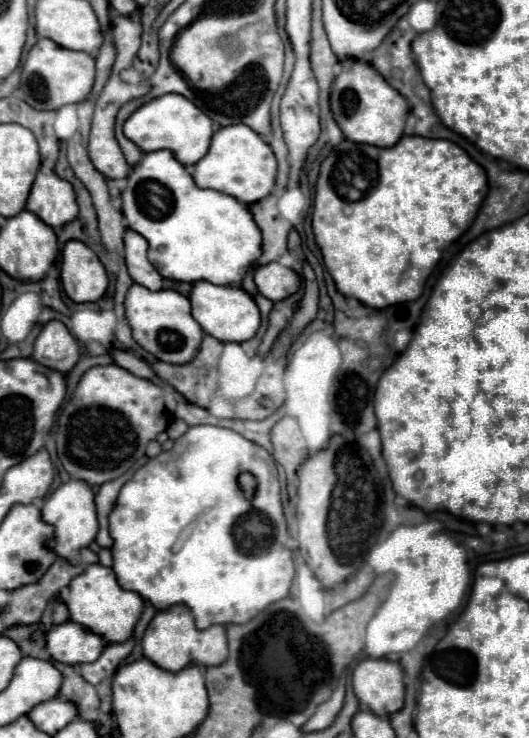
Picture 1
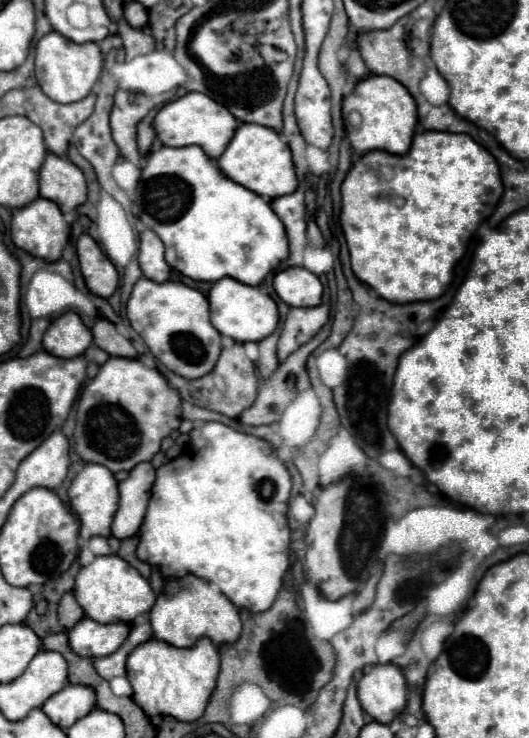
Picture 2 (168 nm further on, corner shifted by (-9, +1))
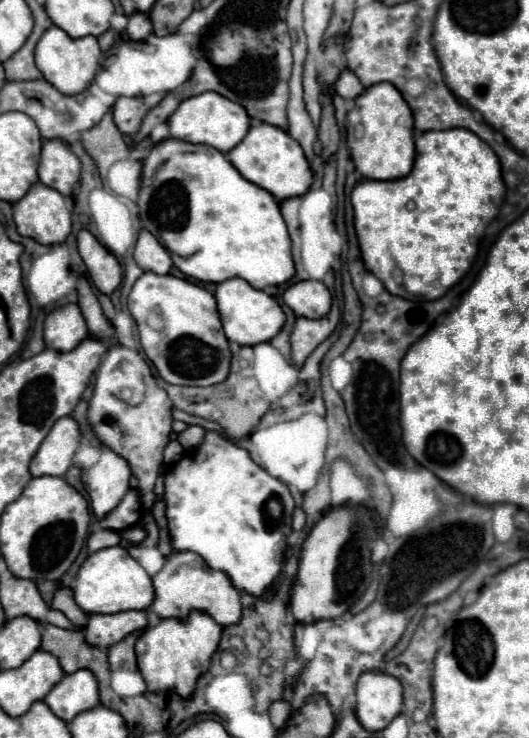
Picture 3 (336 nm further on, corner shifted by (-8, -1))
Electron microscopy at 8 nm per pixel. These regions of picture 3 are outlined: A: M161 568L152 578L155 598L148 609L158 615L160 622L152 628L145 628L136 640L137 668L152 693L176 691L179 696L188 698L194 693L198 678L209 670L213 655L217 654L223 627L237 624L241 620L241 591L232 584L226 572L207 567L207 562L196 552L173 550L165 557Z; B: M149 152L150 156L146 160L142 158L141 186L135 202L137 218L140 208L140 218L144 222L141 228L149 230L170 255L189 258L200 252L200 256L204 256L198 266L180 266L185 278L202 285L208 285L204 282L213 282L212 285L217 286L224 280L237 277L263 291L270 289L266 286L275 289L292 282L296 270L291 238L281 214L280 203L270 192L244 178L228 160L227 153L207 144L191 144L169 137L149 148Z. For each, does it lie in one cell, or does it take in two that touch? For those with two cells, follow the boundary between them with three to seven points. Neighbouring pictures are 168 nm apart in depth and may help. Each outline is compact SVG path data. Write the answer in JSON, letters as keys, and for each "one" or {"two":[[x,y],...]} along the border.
{"A":{"two":[[160,619],[164,617],[182,618],[192,609],[199,609],[207,612],[222,627]]},"B":"one"}

